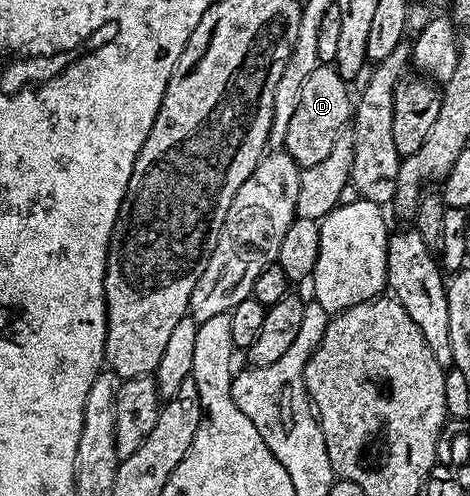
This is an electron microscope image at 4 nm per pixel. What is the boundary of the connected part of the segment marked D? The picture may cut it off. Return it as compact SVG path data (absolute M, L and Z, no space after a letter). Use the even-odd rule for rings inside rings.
M320 65L312 69L308 81L304 81L304 89L300 89L300 101L296 101L296 113L292 116L291 123L288 124L288 137L284 150L298 162L299 168L320 165L328 153L336 145L336 137L340 137L347 130L352 119L352 91L348 88L347 80L340 77L340 73L332 65Z

